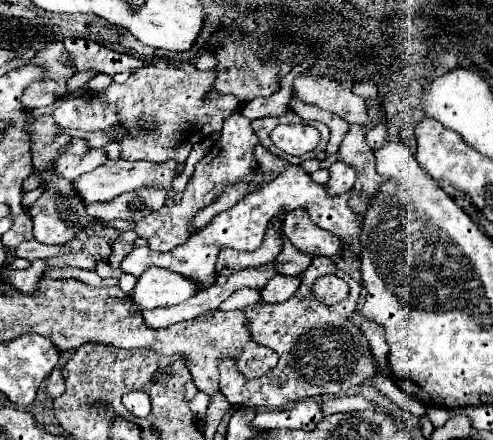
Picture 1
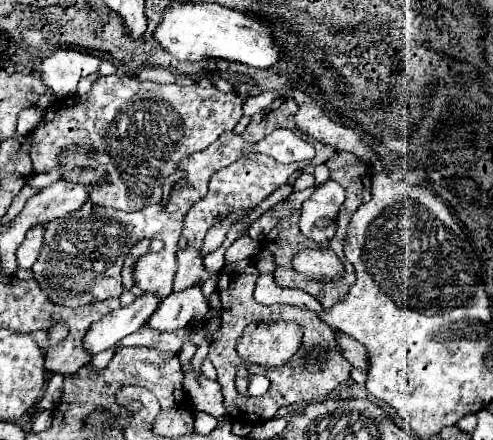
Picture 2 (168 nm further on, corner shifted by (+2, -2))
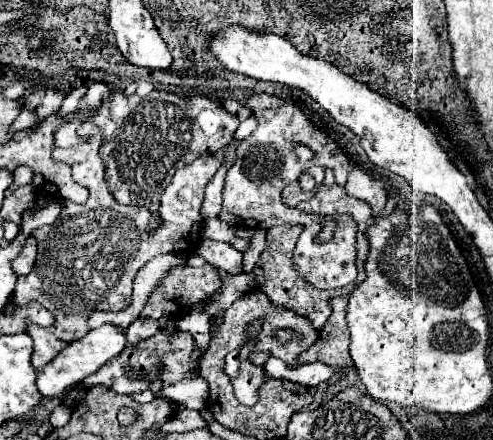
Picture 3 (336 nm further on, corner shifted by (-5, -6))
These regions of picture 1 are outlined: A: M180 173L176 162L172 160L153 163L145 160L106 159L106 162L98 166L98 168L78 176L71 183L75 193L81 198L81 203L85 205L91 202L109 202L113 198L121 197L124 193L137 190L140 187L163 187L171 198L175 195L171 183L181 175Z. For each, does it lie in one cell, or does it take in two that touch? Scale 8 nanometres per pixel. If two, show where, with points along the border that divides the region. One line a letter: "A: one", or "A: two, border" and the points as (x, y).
A: one

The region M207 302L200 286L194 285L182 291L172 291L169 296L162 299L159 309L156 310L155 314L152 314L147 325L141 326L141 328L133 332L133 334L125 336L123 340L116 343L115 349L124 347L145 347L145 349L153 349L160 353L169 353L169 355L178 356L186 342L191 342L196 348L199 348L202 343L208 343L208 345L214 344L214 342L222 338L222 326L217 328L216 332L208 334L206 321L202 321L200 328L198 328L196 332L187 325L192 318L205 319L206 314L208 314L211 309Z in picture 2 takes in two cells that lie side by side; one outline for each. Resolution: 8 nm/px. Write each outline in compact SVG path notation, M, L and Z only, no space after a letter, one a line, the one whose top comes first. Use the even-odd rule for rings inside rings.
M200 286L172 291L162 299L159 309L149 318L147 326L161 331L172 331L187 324L192 318L205 319L210 309Z
M202 321L200 328L194 332L190 326L183 326L172 331L161 331L153 329L150 326L141 326L139 330L125 336L123 340L116 343L115 349L124 347L145 347L145 349L153 349L160 353L169 353L169 355L180 354L184 344L191 342L196 348L202 343L208 345L214 344L222 338L223 327L220 326L216 332L208 334L206 330L206 321Z

